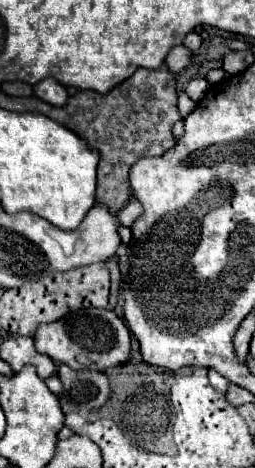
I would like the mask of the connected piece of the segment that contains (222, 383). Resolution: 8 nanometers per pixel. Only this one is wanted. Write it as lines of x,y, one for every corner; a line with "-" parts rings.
209,370
209,382
211,382
211,386
213,386
215,390
219,390
223,396
227,394
227,388
229,388
229,384
231,384
225,376
217,374
215,370

